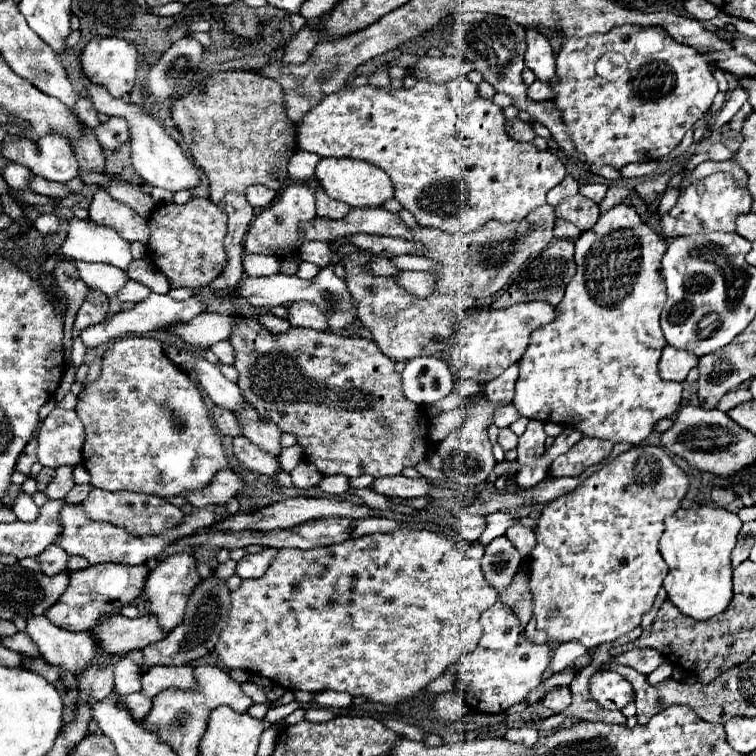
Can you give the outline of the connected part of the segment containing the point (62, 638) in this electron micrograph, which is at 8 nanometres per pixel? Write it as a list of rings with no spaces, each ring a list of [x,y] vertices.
[[[44,615],[30,617],[26,633],[38,645],[42,657],[50,665],[82,675],[98,661],[96,643],[88,633],[70,633],[52,625]]]

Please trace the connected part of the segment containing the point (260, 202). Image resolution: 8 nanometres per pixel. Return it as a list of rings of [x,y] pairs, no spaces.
[[[252,185],[252,187],[246,189],[246,197],[248,197],[252,207],[264,209],[264,207],[268,207],[276,199],[276,191],[268,189],[264,185]]]

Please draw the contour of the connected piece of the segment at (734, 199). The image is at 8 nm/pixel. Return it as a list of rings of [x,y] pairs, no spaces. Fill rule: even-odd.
[[[716,171],[704,179],[694,181],[688,185],[676,205],[660,217],[660,229],[666,239],[674,237],[692,237],[698,233],[712,233],[712,231],[724,231],[724,233],[736,233],[736,217],[750,213],[752,207],[752,195],[746,187],[740,187],[732,173]]]

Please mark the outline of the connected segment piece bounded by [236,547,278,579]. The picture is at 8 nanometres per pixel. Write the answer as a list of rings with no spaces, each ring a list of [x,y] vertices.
[[[264,549],[256,555],[246,555],[242,561],[238,561],[236,567],[236,575],[240,575],[242,579],[258,579],[264,575],[264,571],[268,569],[268,565],[272,563],[272,559],[276,557],[276,549]]]

